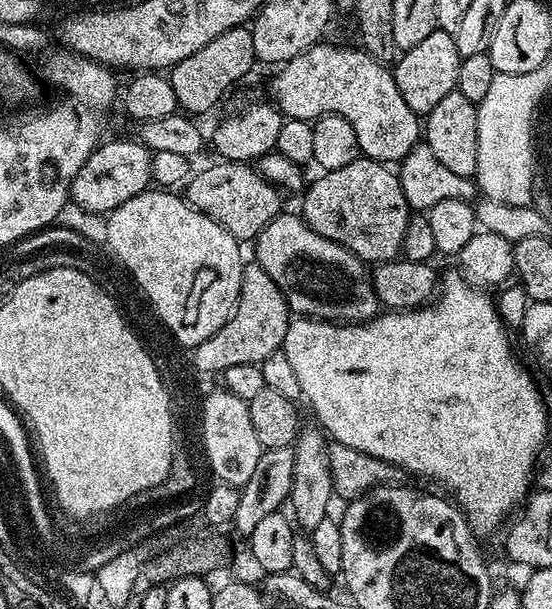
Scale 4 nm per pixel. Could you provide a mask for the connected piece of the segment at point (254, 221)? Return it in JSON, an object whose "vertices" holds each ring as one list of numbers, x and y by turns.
{"vertices":[[215,161,212,167,207,167,194,175,195,172,186,184,187,202,201,214,217,221,217,225,224,227,234,239,254,240,265,229,265,225,269,225,269,221,273,221,275,216,280,214,280,188,264,178,254,166]]}

